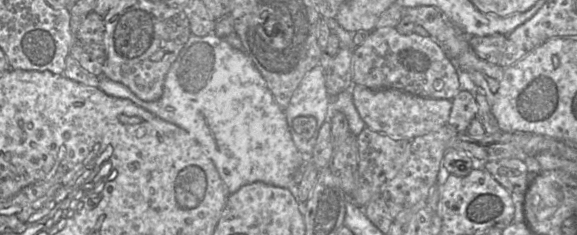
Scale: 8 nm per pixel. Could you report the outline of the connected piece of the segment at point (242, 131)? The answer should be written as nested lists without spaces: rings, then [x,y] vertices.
[[[214,33],[204,37],[194,35],[189,37],[167,72],[163,94],[157,101],[143,101],[123,84],[106,77],[99,78],[98,88],[107,95],[127,99],[192,135],[214,163],[230,194],[253,182],[288,188],[298,167],[304,161],[311,160],[311,154],[304,154],[296,148],[289,131],[285,112],[275,101],[252,60],[244,52],[233,48]]]

